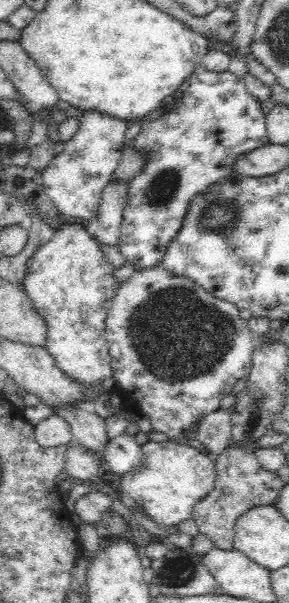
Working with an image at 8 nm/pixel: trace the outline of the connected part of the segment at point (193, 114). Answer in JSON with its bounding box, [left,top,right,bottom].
[117,66,269,270]

